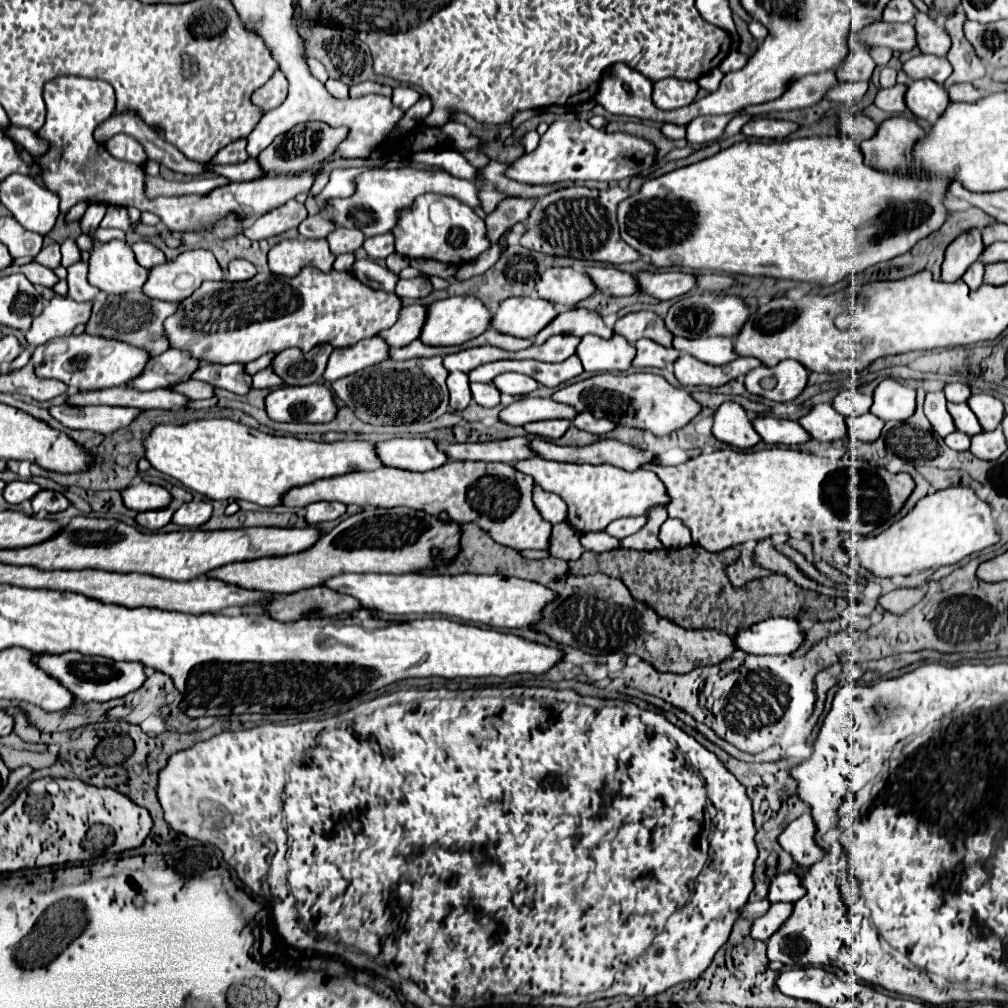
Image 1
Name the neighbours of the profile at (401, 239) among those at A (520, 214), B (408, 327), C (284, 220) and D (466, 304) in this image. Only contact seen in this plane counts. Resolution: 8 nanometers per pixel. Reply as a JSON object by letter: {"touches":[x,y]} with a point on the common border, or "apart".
{"A":{"touches":[486,230]},"B":"apart","C":"apart","D":"apart"}

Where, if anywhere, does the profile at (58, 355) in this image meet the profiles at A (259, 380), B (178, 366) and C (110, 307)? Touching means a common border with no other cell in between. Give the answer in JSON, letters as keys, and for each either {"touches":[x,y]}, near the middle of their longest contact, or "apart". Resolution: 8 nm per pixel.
{"A":"apart","B":{"touches":[142,372]},"C":{"touches":[120,341]}}

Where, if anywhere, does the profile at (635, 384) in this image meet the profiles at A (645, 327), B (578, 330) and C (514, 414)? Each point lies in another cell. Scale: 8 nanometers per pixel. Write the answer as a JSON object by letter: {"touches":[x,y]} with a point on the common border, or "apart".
{"A":"apart","B":"apart","C":{"touches":[564,403]}}

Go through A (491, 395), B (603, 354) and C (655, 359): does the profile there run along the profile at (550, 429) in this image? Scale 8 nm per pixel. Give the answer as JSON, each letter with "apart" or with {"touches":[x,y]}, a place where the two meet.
{"A":"apart","B":"apart","C":"apart"}

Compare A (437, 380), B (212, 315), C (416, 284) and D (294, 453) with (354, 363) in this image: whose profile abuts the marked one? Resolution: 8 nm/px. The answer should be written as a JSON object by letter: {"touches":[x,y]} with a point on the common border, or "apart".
{"A":{"touches":[358,370]},"B":{"touches":[356,343]},"C":"apart","D":"apart"}

